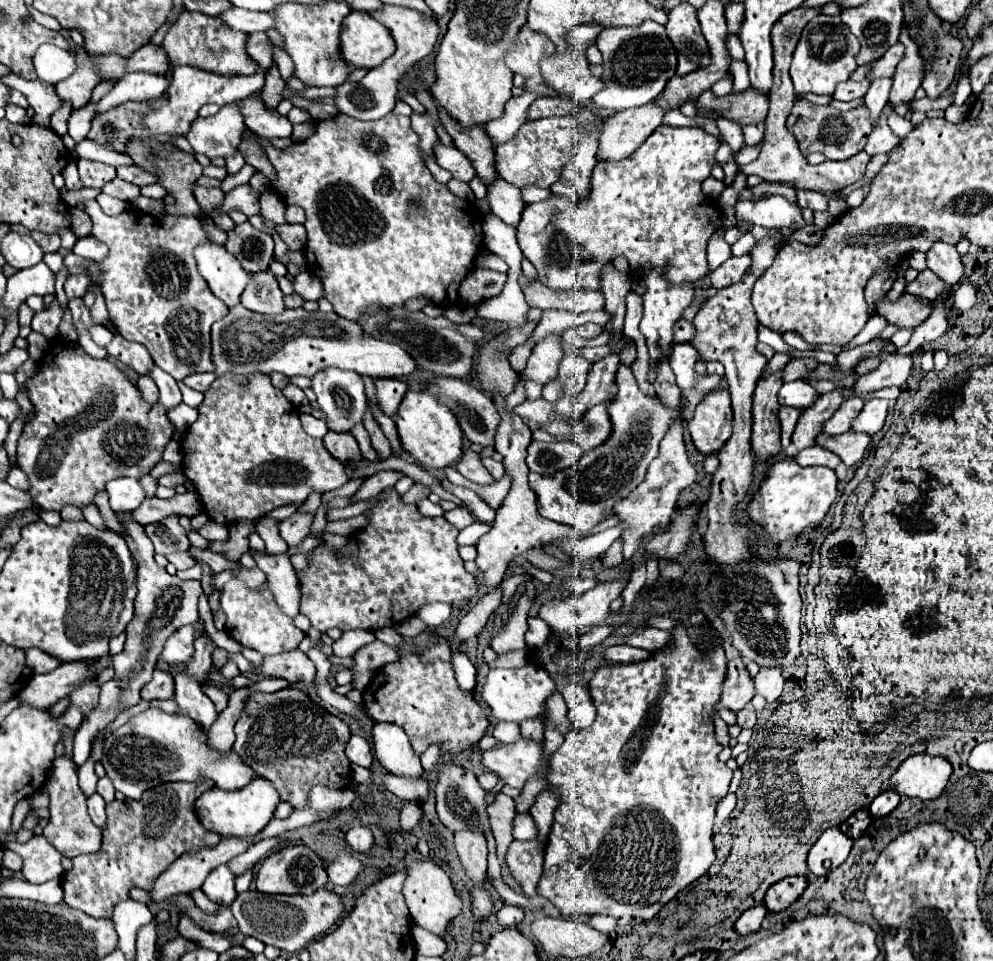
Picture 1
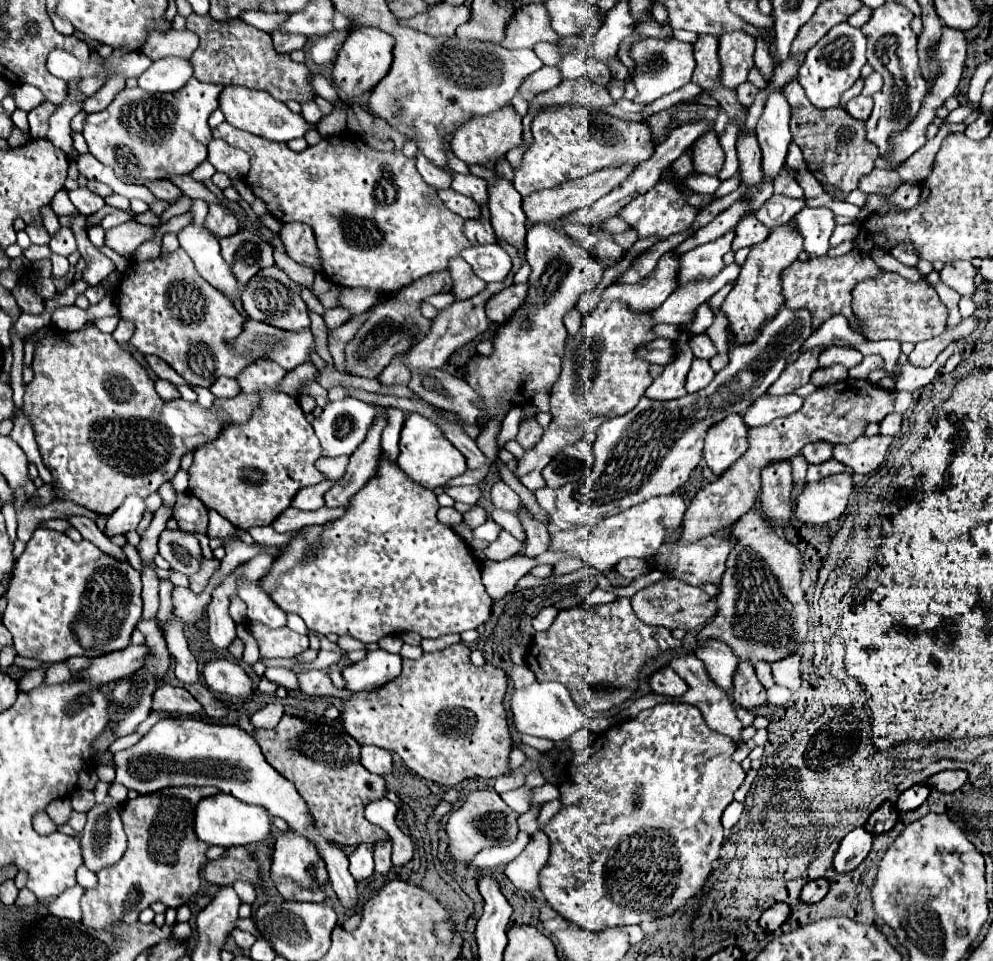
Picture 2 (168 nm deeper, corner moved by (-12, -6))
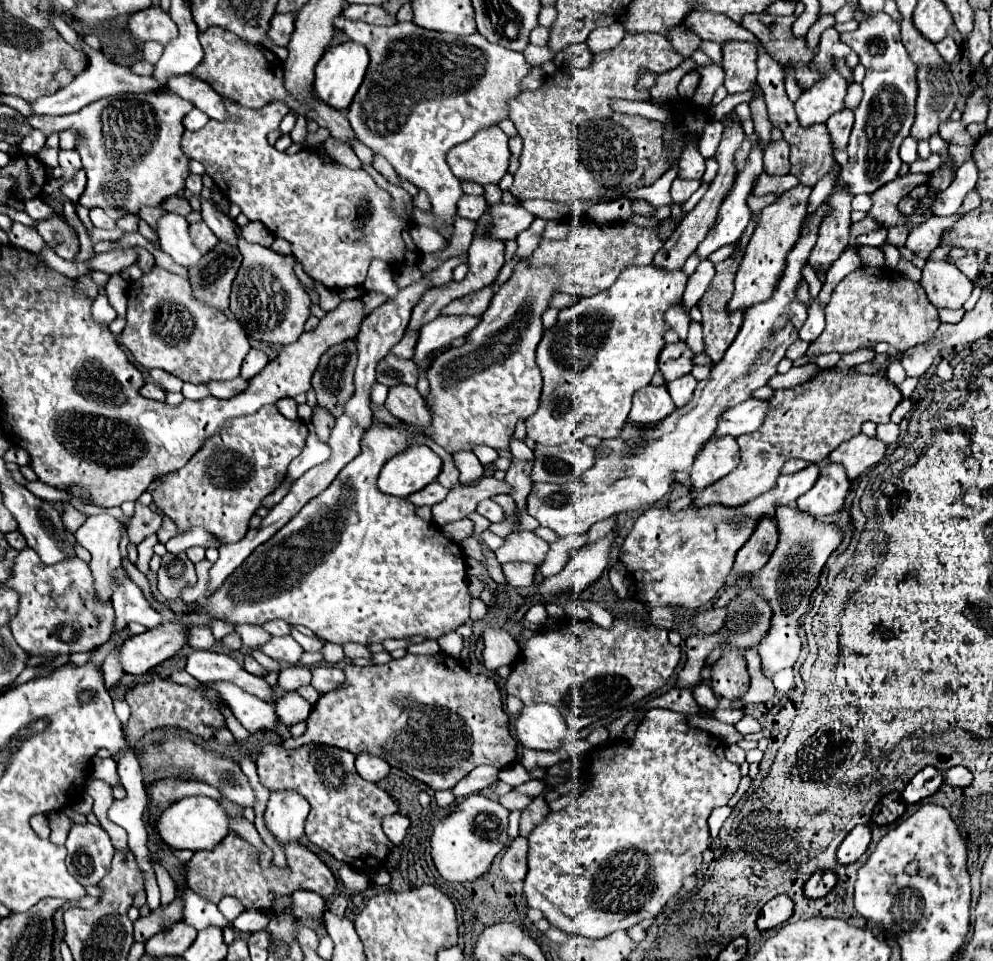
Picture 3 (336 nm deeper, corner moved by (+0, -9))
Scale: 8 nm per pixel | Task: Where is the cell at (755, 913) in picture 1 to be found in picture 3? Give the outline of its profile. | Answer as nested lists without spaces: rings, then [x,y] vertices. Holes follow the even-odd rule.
[[[780,894],[776,898],[772,898],[760,912],[760,918],[758,918],[758,928],[760,930],[768,930],[768,928],[774,928],[782,922],[786,922],[794,912],[794,902],[790,896],[786,894]]]

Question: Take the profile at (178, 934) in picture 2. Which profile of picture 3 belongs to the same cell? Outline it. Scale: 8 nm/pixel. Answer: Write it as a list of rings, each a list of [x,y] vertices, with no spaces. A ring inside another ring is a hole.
[[[186,890],[184,896],[184,922],[194,926],[196,930],[204,930],[208,926],[226,928],[230,924],[214,904],[204,902],[204,898],[196,898],[190,890]]]

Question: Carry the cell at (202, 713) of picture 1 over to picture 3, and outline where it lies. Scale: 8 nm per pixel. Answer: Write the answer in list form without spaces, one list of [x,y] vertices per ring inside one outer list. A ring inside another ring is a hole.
[[[150,534],[148,538],[144,538],[140,544],[138,544],[138,564],[136,564],[136,568],[140,570],[140,572],[148,572],[150,568],[148,568],[148,562],[150,562],[150,558],[152,558],[152,548],[158,544],[158,538],[156,538],[156,534]]]

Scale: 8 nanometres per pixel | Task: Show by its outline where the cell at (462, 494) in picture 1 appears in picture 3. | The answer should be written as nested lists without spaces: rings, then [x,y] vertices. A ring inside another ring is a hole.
[[[432,482],[428,486],[424,486],[422,490],[414,492],[408,496],[408,502],[412,502],[414,506],[434,506],[438,502],[442,502],[446,498],[448,490],[444,486],[440,486],[438,482]]]

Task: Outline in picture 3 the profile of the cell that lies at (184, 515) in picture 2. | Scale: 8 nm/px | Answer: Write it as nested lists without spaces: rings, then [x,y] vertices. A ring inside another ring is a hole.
[[[162,516],[162,518],[164,518],[162,528],[160,528],[156,534],[158,534],[158,540],[160,540],[162,544],[166,544],[170,538],[174,538],[174,536],[178,534],[178,530],[176,530],[176,524],[172,524],[168,516]]]

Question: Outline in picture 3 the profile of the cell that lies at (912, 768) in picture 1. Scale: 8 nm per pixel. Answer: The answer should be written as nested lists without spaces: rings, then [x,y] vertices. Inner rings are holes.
[[[954,766],[946,772],[946,784],[950,786],[970,786],[974,780],[972,772],[964,766]]]

